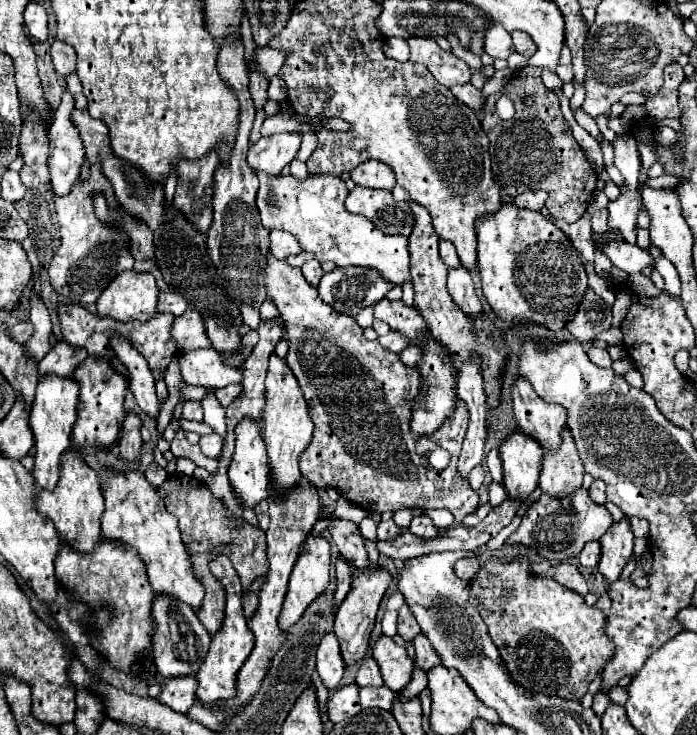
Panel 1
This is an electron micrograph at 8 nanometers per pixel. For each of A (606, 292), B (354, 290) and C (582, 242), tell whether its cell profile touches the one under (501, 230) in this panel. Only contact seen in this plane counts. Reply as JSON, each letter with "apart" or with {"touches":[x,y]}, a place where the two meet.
{"A":{"touches":[585,273]},"B":"apart","C":{"touches":[566,235]}}

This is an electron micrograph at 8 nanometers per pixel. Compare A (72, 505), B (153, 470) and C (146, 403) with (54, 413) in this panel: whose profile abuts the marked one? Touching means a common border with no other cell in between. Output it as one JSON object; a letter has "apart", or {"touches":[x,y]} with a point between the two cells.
{"A":{"touches":[58,474]},"B":"apart","C":"apart"}

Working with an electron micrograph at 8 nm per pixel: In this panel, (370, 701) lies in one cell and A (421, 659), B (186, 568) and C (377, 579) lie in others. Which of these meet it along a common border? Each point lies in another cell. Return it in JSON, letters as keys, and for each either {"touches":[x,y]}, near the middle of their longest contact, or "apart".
{"A":"apart","B":"apart","C":"apart"}

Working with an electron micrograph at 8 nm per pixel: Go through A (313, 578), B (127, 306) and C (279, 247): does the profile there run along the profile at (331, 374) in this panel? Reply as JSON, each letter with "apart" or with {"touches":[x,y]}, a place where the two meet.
{"A":"apart","B":"apart","C":{"touches":[276,257]}}

